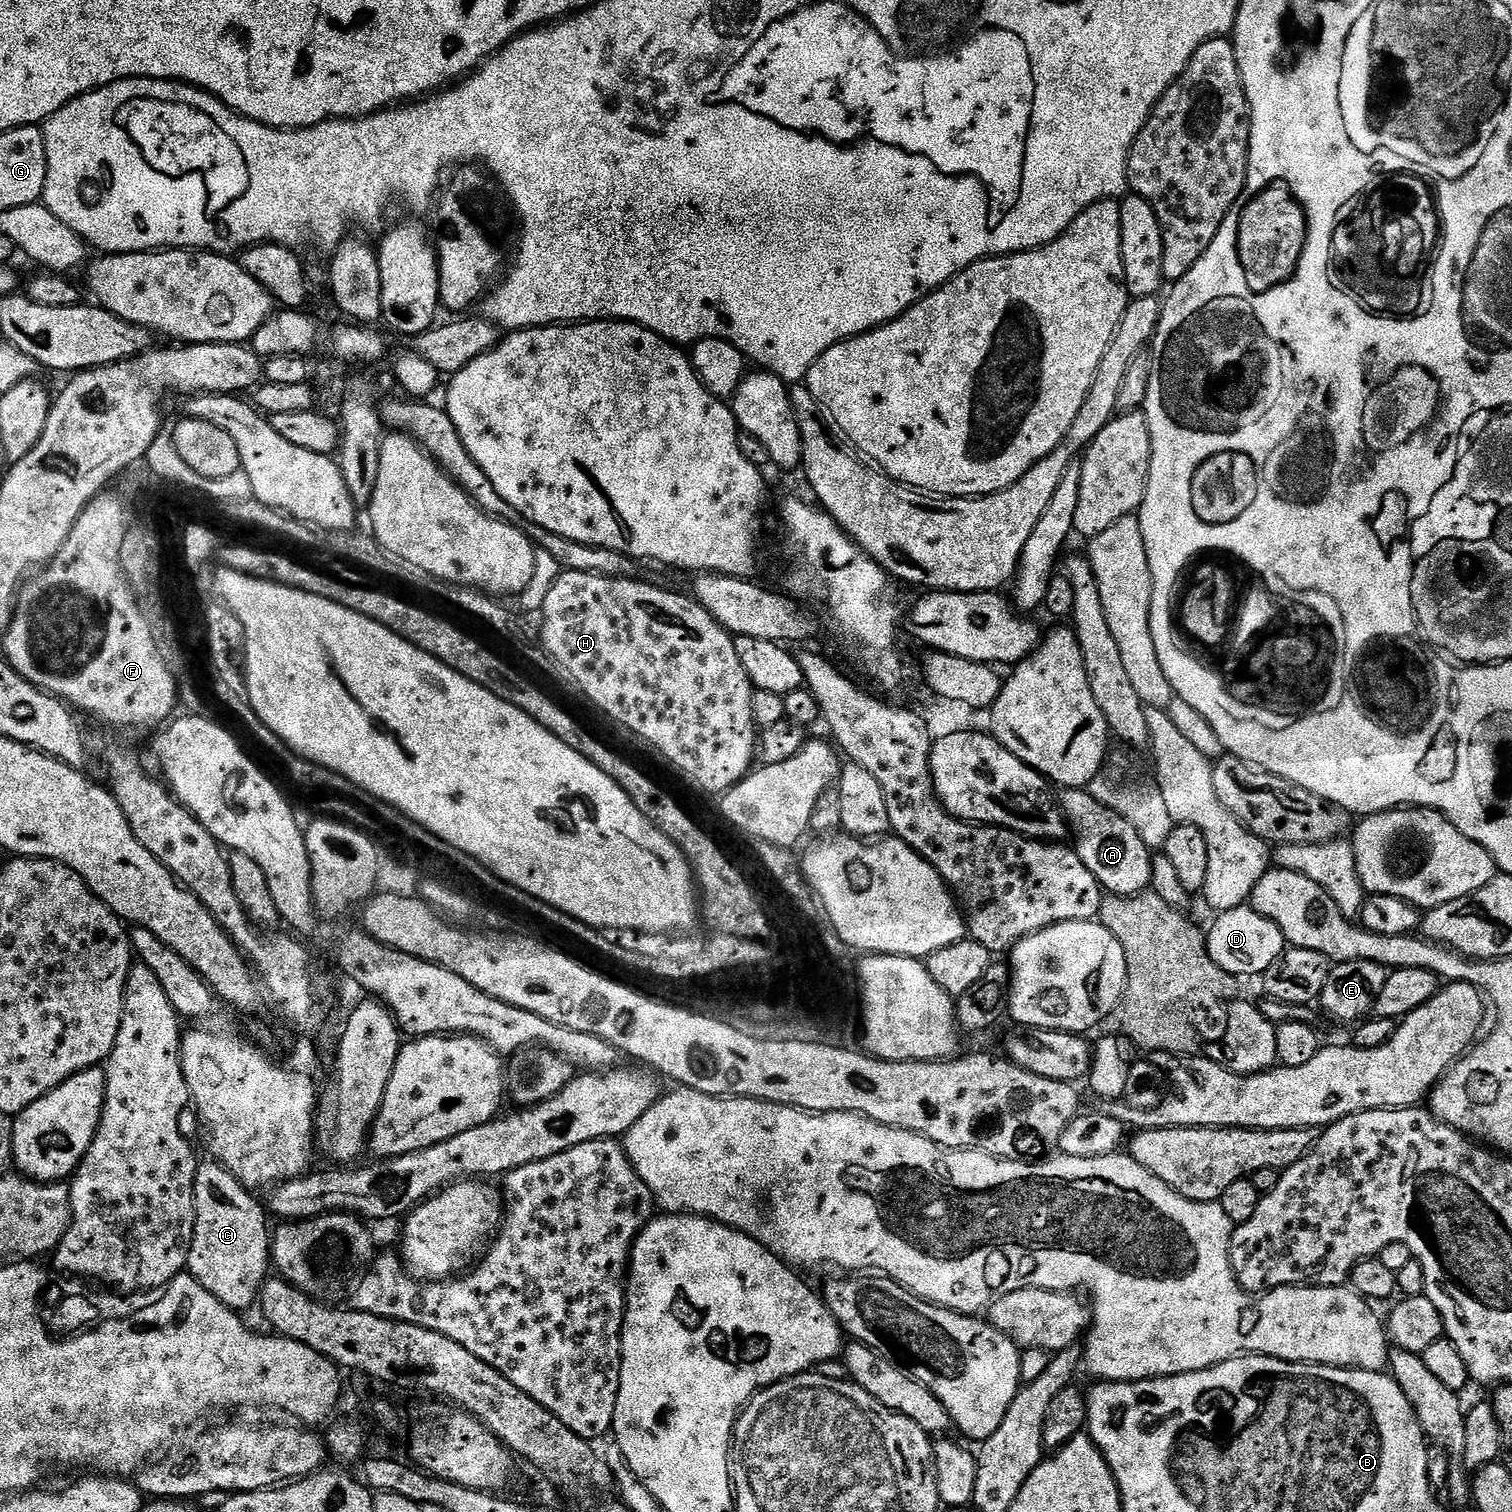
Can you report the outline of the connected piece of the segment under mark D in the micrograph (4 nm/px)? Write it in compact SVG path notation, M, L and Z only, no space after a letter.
M1250 906L1226 910L1215 917L1212 929L1207 929L1206 939L1210 958L1231 976L1263 977L1265 970L1284 953L1286 941L1282 930L1270 918L1253 910Z

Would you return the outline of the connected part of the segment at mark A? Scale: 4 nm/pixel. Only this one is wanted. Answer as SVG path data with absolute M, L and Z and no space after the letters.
M1070 788L1061 791L1058 803L1064 809L1071 835L1076 836L1074 851L1082 858L1082 866L1094 874L1105 893L1113 896L1141 895L1152 883L1153 853L1142 842L1138 830L1126 822L1114 810L1098 803L1091 791L1083 788Z

